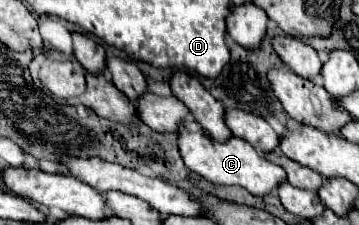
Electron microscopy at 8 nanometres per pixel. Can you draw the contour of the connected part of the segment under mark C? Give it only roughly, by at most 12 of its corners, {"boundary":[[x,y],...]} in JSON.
{"boundary":[[196,121],[178,127],[188,169],[216,185],[266,195],[286,181],[238,137],[214,141]]}

